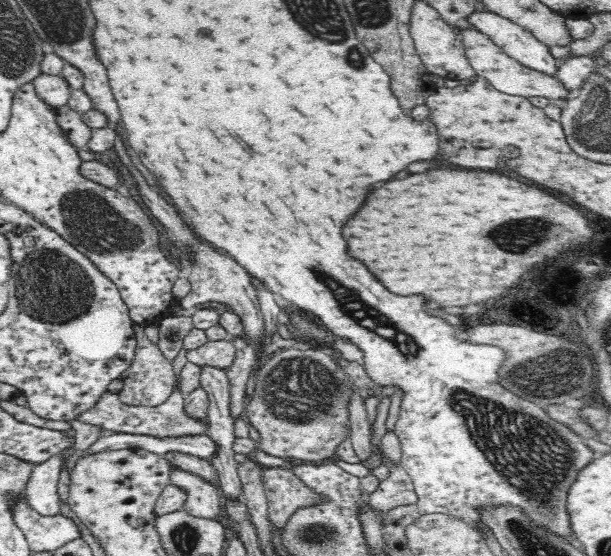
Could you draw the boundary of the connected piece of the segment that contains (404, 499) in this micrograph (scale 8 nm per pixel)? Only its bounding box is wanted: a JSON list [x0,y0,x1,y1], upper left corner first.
[367,458,418,513]

